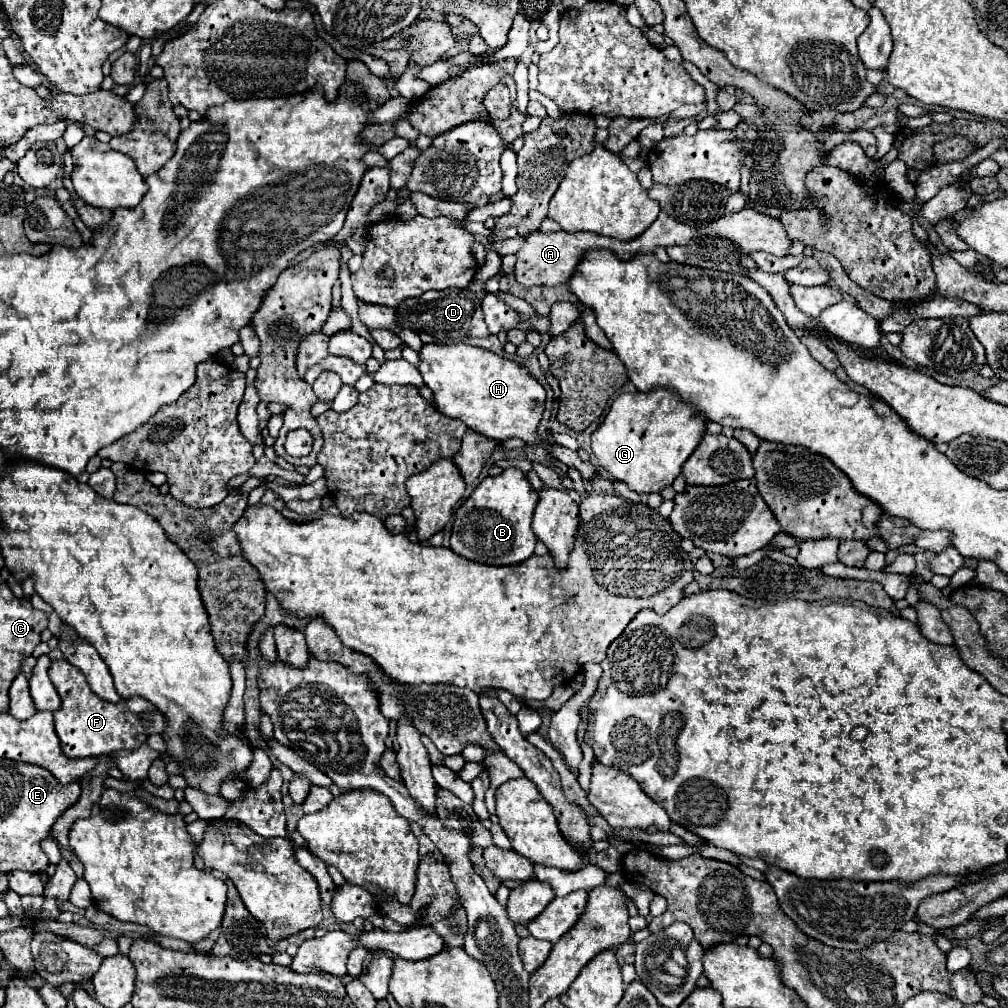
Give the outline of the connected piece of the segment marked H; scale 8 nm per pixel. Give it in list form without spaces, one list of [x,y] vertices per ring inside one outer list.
[[[460,342],[424,344],[418,356],[424,384],[434,392],[434,404],[444,416],[458,418],[470,430],[494,440],[516,436],[528,444],[538,444],[536,430],[544,412],[546,392],[524,366]]]

